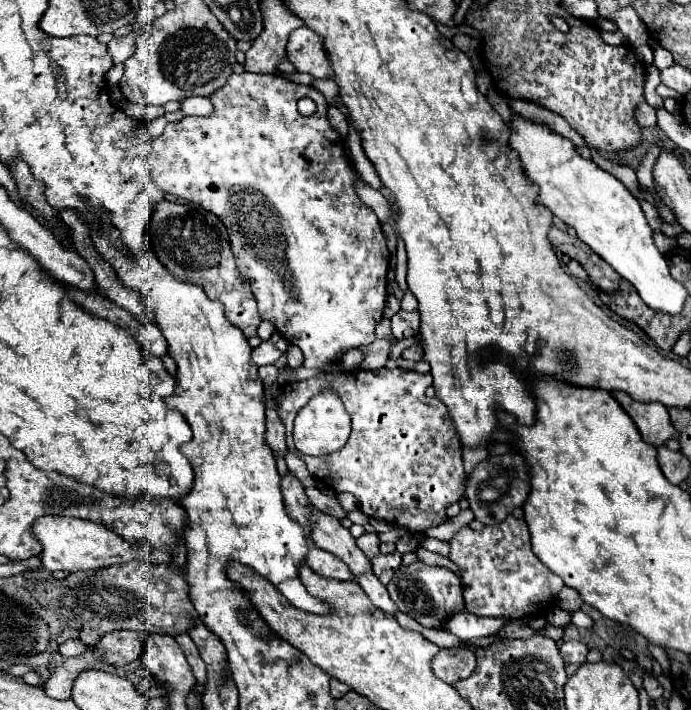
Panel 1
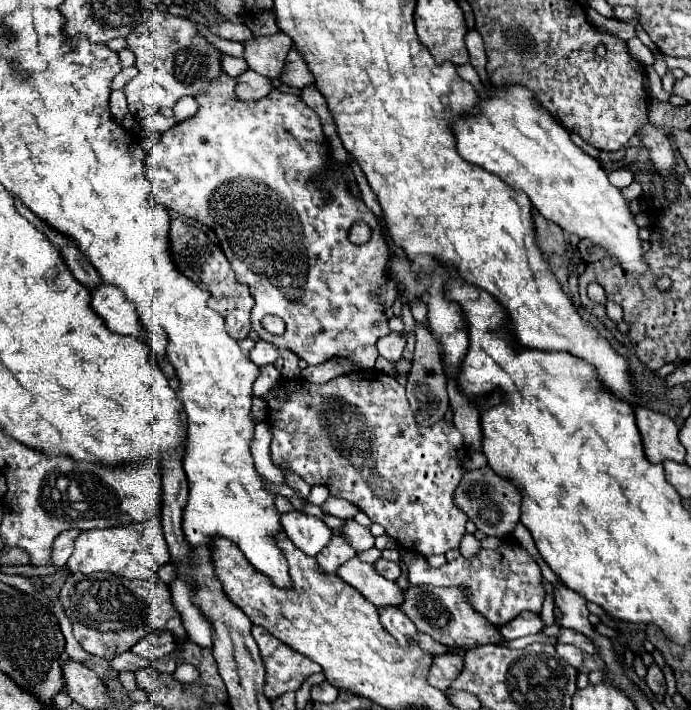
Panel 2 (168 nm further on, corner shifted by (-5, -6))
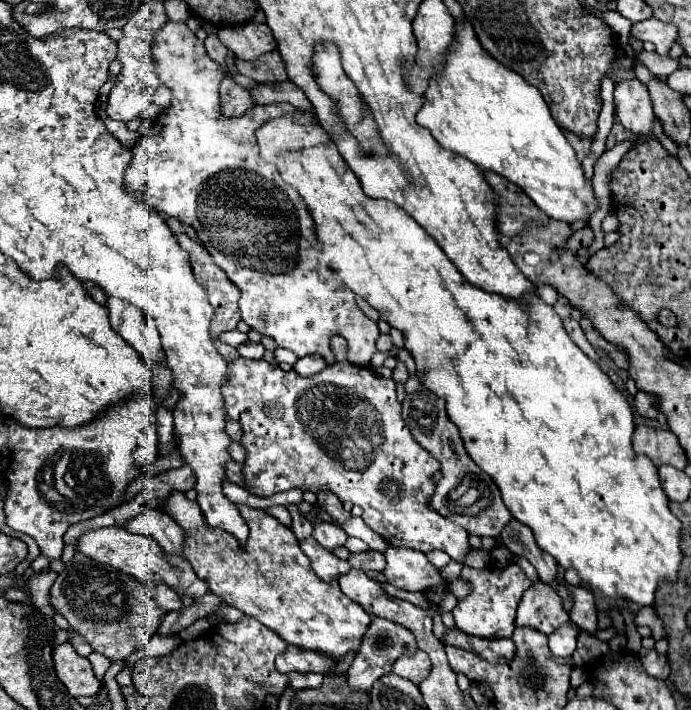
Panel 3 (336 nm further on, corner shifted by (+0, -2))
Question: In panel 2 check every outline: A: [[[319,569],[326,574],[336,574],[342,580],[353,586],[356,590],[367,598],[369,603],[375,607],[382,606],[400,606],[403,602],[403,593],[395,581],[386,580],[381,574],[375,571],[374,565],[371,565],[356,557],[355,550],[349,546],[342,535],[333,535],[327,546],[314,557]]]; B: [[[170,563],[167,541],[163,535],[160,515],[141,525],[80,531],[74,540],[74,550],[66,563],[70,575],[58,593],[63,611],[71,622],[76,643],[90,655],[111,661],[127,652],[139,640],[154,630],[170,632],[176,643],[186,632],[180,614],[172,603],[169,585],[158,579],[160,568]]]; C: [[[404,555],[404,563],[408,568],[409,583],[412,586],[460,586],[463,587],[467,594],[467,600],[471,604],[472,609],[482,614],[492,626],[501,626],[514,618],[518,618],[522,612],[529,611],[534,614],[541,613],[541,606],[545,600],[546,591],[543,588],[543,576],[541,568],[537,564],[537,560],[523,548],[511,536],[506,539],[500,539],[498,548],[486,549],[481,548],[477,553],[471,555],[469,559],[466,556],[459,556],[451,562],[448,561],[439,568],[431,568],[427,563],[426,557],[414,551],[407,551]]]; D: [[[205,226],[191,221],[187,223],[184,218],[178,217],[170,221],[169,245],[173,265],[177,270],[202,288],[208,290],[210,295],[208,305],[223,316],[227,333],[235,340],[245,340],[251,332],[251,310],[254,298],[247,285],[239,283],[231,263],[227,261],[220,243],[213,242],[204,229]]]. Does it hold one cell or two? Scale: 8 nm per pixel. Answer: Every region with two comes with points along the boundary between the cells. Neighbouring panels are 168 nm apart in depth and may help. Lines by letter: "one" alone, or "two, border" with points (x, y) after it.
A: two, border (355, 557), (348, 558), (336, 570), (336, 574)
B: two, border (70, 574), (76, 572), (88, 574), (96, 571), (109, 571), (129, 579), (157, 579)
C: one
D: one

